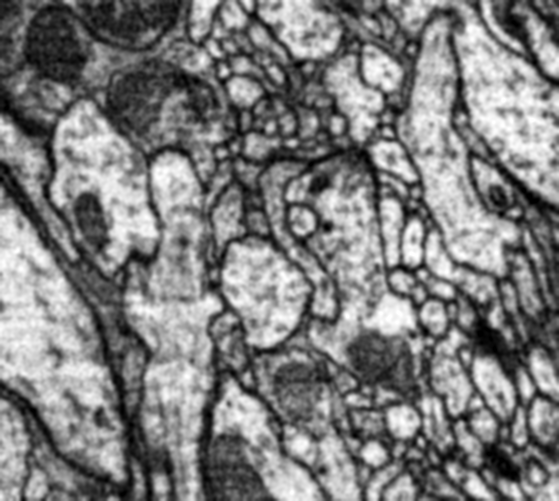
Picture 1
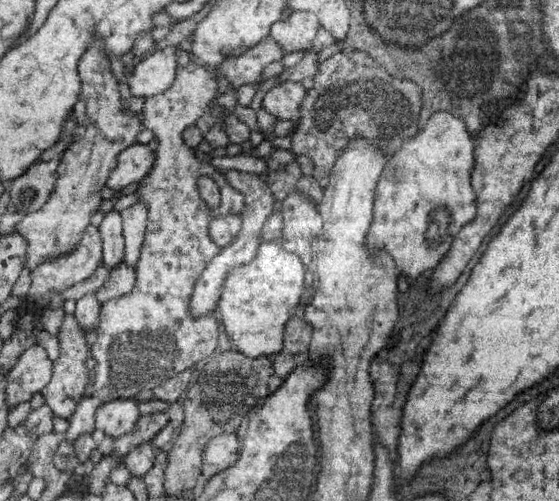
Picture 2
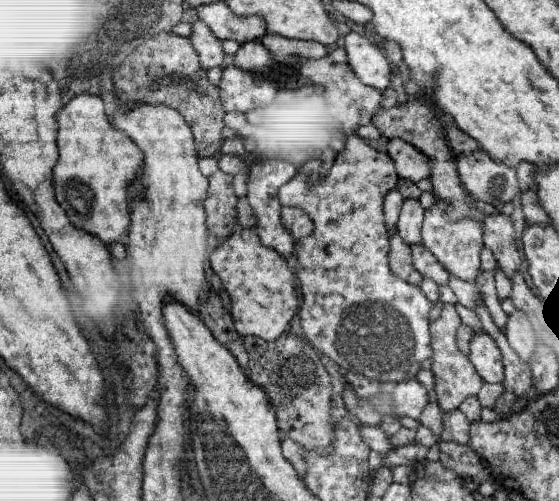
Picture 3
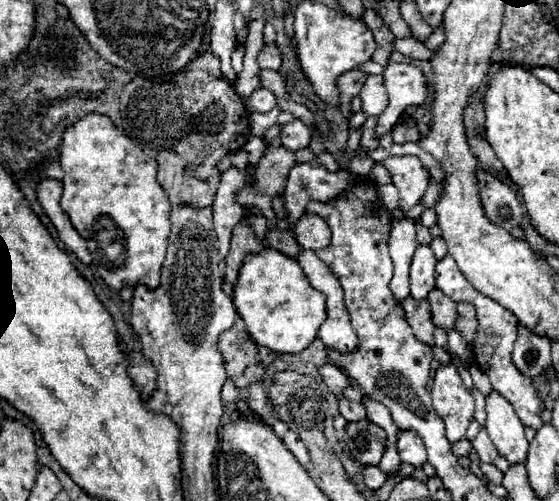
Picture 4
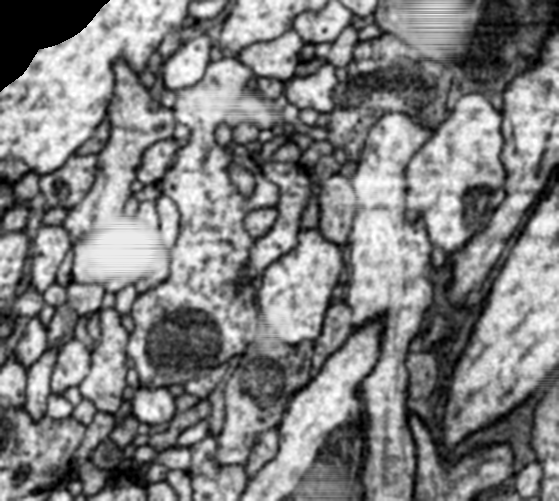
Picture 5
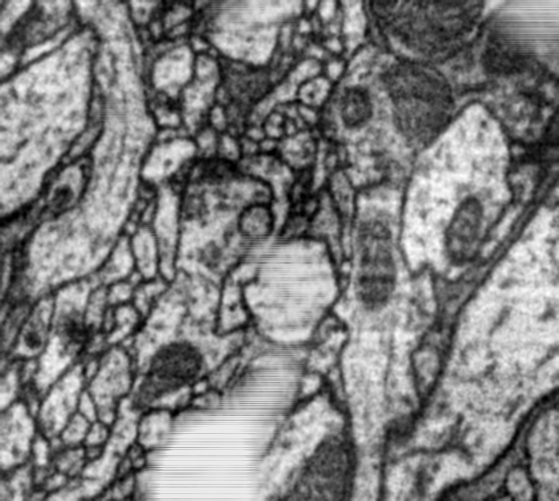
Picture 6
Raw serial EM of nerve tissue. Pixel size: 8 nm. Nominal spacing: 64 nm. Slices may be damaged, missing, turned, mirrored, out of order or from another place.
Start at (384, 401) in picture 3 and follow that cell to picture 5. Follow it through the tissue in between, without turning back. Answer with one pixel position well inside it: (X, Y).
(184, 402)

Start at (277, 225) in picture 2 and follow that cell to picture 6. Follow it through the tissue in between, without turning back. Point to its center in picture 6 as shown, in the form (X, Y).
(296, 225)

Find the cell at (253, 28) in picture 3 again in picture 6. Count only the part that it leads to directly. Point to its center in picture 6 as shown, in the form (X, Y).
(327, 8)

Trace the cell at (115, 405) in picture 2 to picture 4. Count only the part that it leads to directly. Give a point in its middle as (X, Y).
(411, 450)

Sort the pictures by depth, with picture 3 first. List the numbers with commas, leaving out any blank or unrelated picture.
3, 5, 2, 1, 6, 4

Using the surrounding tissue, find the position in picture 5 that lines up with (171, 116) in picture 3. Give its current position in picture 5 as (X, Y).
(387, 116)

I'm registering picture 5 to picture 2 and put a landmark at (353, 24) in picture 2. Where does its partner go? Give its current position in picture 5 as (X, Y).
(380, 11)

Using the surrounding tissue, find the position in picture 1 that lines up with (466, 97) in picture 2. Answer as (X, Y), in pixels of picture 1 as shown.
(63, 80)

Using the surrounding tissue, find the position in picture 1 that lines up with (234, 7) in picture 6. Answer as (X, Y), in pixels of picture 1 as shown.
(324, 7)

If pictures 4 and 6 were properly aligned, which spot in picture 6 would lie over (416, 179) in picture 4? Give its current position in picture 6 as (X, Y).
(153, 166)

